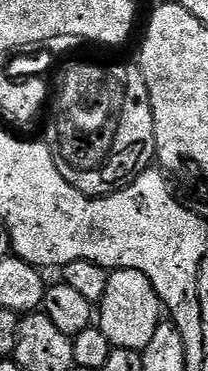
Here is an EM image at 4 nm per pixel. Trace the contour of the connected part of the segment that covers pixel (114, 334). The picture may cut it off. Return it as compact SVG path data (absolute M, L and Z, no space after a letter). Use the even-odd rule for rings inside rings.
M114 269L108 277L108 289L96 307L96 326L108 337L111 348L142 351L152 341L158 324L163 322L164 308L152 281L136 269Z

